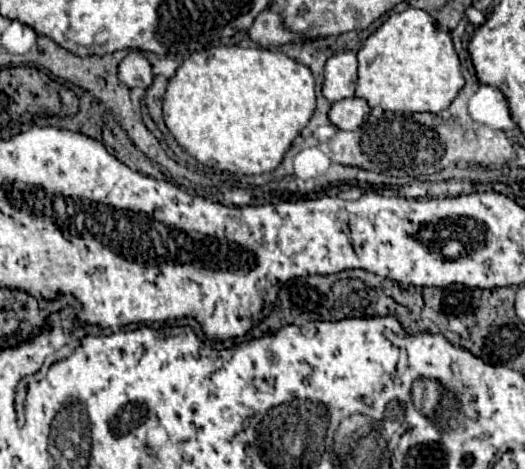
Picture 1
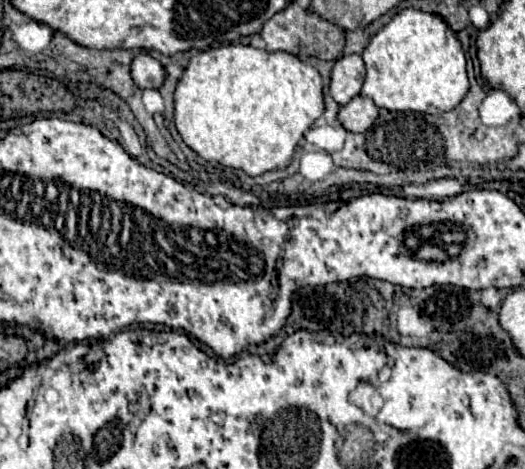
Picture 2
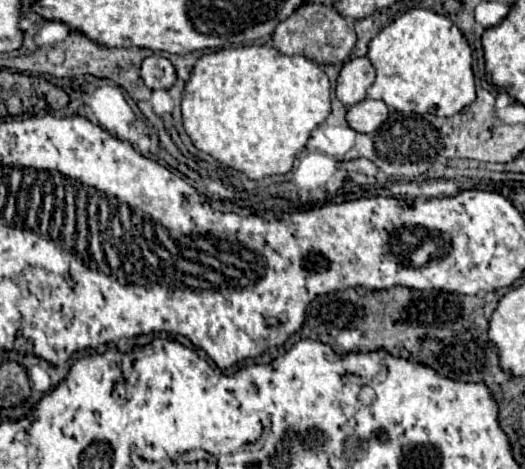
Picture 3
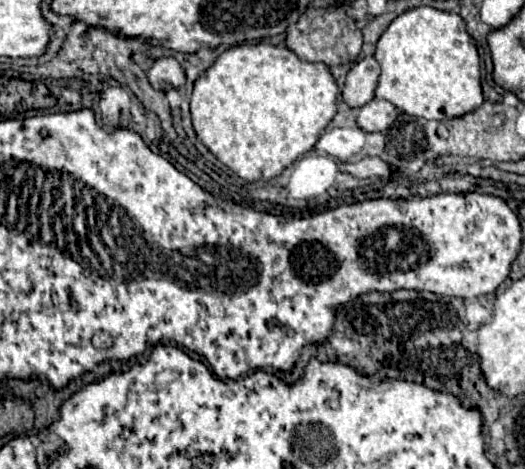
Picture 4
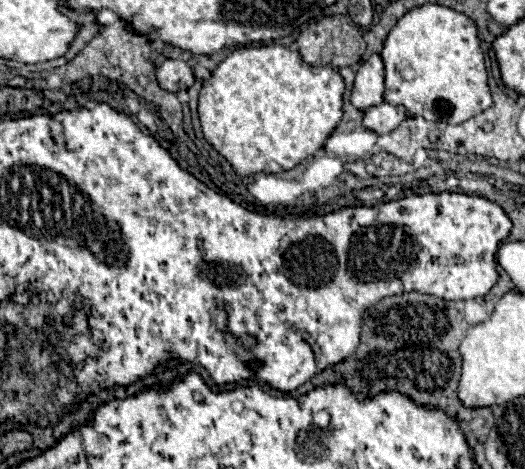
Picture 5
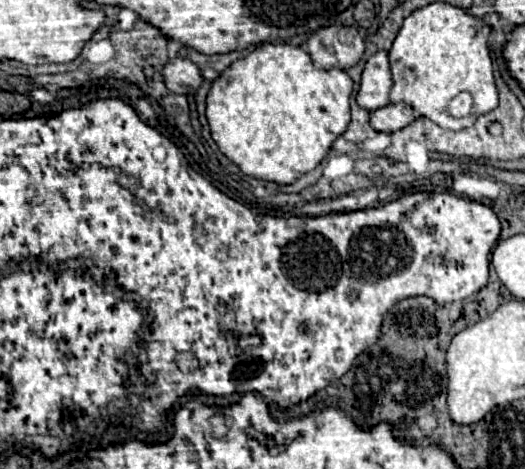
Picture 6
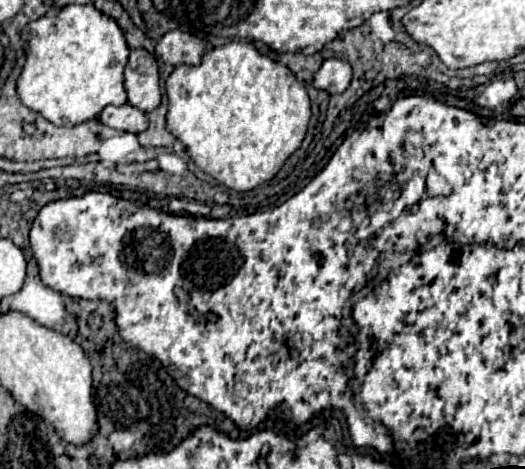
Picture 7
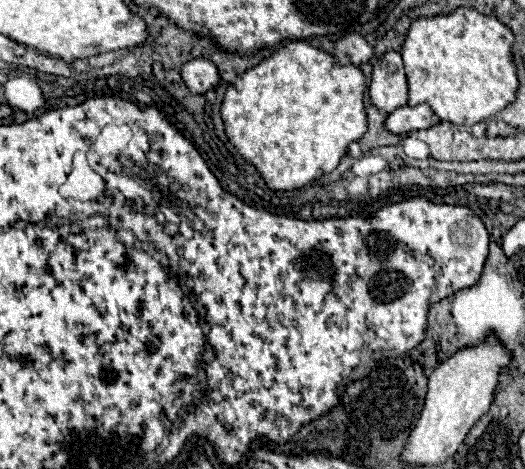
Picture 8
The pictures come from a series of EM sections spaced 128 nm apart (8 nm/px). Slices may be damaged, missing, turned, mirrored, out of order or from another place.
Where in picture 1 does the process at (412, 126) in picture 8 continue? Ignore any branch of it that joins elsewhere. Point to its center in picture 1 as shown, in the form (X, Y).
(349, 114)

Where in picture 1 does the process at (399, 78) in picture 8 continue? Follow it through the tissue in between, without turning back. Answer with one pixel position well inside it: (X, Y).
(340, 76)

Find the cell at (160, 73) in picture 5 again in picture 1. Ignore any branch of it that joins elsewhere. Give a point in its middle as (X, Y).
(135, 71)

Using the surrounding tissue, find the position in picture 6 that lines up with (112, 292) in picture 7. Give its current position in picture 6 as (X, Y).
(412, 292)

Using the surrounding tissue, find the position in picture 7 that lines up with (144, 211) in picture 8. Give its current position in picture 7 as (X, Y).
(380, 211)

